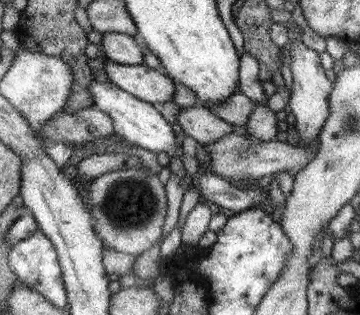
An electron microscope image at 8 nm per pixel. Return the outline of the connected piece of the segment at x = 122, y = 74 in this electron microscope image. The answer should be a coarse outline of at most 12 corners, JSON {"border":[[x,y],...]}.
{"border":[[107,59],[121,90],[154,106],[172,99],[173,80],[146,64]]}

